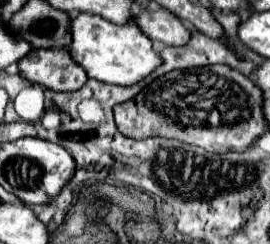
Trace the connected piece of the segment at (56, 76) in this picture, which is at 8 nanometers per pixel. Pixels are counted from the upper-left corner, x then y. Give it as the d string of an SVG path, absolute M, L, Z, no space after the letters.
M32 49L26 57L22 57L18 61L18 69L20 73L30 81L30 83L38 83L38 85L44 85L46 89L50 91L76 91L84 85L84 81L88 79L84 69L80 69L70 57L68 57L68 51L66 49Z

